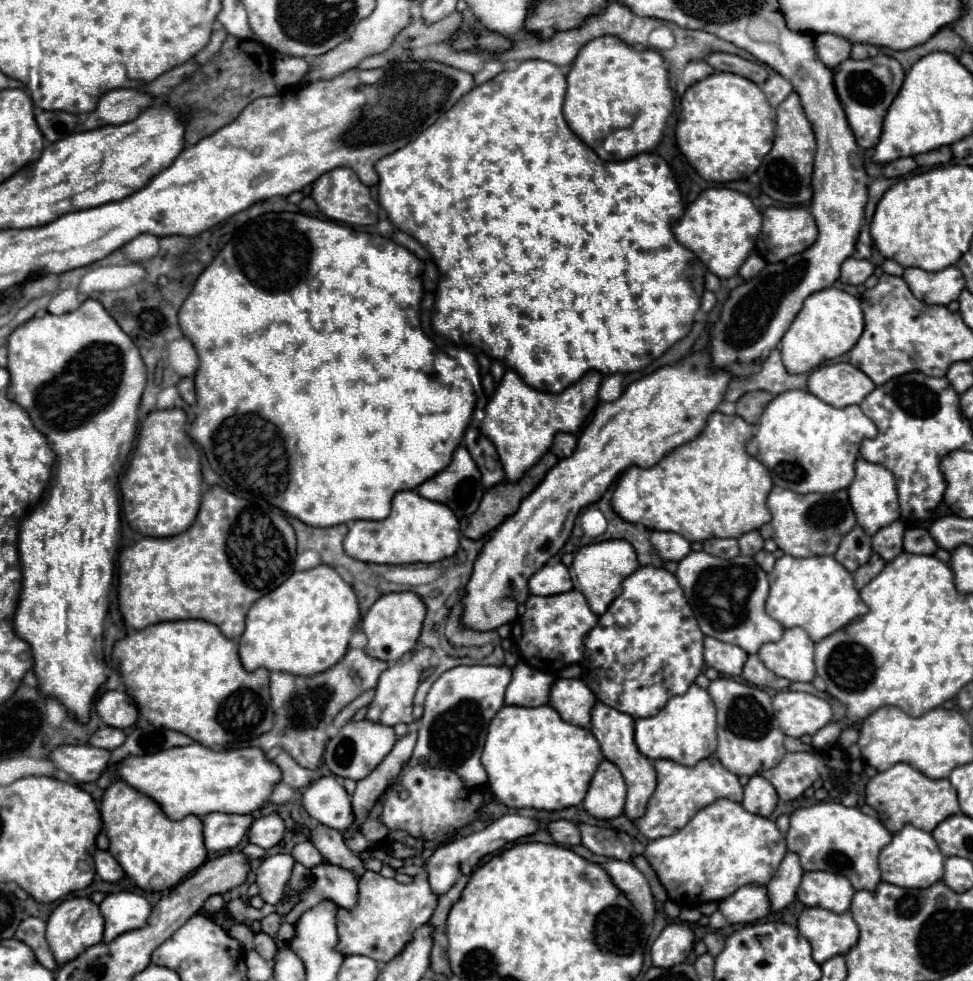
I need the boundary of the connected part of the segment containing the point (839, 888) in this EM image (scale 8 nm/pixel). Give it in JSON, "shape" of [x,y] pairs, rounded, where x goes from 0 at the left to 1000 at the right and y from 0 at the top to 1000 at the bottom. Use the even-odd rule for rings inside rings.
{"shape":[[[846,887],[827,889],[819,907],[819,915],[827,924],[842,924],[860,932],[873,928],[877,911],[879,907],[868,893]]]}

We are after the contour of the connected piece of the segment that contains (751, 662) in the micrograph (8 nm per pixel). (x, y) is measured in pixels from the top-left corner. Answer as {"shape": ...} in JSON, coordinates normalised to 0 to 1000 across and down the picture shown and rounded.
{"shape":[[[774,667],[770,669],[770,673],[766,675],[764,687],[762,687],[768,695],[780,699],[780,701],[794,701],[794,703],[807,703],[813,699],[813,693],[809,691],[801,691],[797,689],[792,683],[786,681],[786,677]]]}

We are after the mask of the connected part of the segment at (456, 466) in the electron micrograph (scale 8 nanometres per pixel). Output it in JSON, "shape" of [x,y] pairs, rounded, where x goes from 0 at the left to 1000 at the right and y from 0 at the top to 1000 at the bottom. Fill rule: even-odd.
{"shape":[[[472,455],[464,473],[455,481],[435,491],[429,502],[439,510],[459,514],[470,524],[470,528],[476,528],[490,520],[498,497],[482,459]]]}

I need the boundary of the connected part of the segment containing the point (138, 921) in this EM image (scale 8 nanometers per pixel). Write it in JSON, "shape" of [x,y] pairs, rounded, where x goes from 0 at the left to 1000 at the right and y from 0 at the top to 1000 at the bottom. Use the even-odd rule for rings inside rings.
{"shape":[[[137,909],[112,911],[102,922],[102,926],[108,936],[108,952],[106,952],[108,960],[114,960],[126,950],[147,946],[155,932],[155,922],[147,913]]]}

